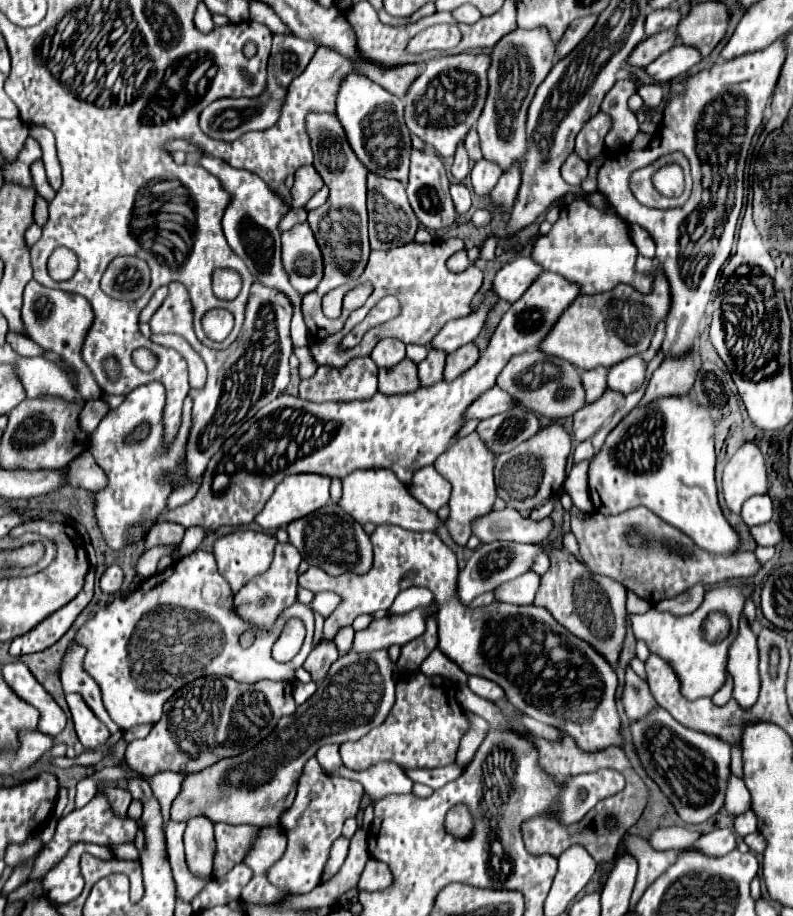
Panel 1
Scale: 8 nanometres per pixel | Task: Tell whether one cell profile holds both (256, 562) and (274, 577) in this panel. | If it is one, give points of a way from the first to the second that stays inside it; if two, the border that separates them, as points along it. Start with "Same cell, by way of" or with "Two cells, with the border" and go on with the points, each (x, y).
Two cells, with the border (234, 593), (237, 593), (249, 580), (252, 580), (259, 574), (263, 574), (263, 572), (266, 572), (271, 567), (275, 546), (278, 543)

